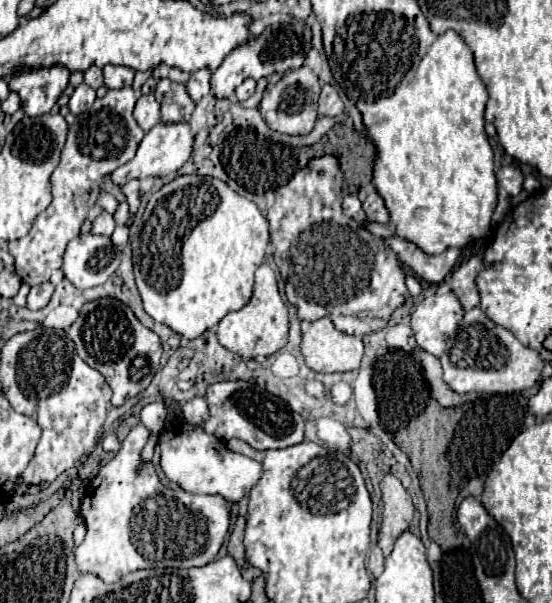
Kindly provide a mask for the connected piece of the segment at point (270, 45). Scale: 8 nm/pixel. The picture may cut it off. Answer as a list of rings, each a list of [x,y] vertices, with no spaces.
[[[283,24],[277,28],[269,26],[255,40],[235,48],[235,52],[231,52],[227,56],[227,60],[223,60],[223,64],[211,74],[211,90],[213,90],[215,98],[233,100],[235,88],[245,78],[259,80],[263,76],[271,76],[273,72],[287,72],[287,70],[299,68],[309,52],[309,48],[311,48],[311,32],[307,26],[301,26],[301,24]]]

